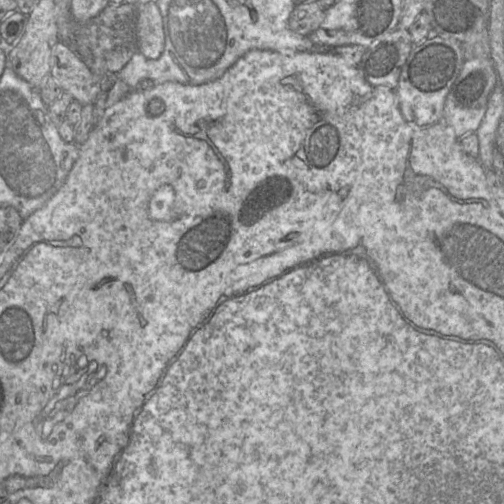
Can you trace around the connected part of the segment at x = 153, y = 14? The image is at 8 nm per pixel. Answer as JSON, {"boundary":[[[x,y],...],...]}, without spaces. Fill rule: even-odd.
{"boundary":[[[157,3],[136,6],[138,51],[148,59],[157,59],[165,47],[163,19]]]}

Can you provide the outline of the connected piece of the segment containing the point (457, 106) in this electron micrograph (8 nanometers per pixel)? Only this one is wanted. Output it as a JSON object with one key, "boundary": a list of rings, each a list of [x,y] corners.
{"boundary":[[[490,58],[465,60],[447,95],[443,113],[443,121],[453,129],[458,139],[477,131],[488,108],[490,95],[497,84],[498,76]]]}

